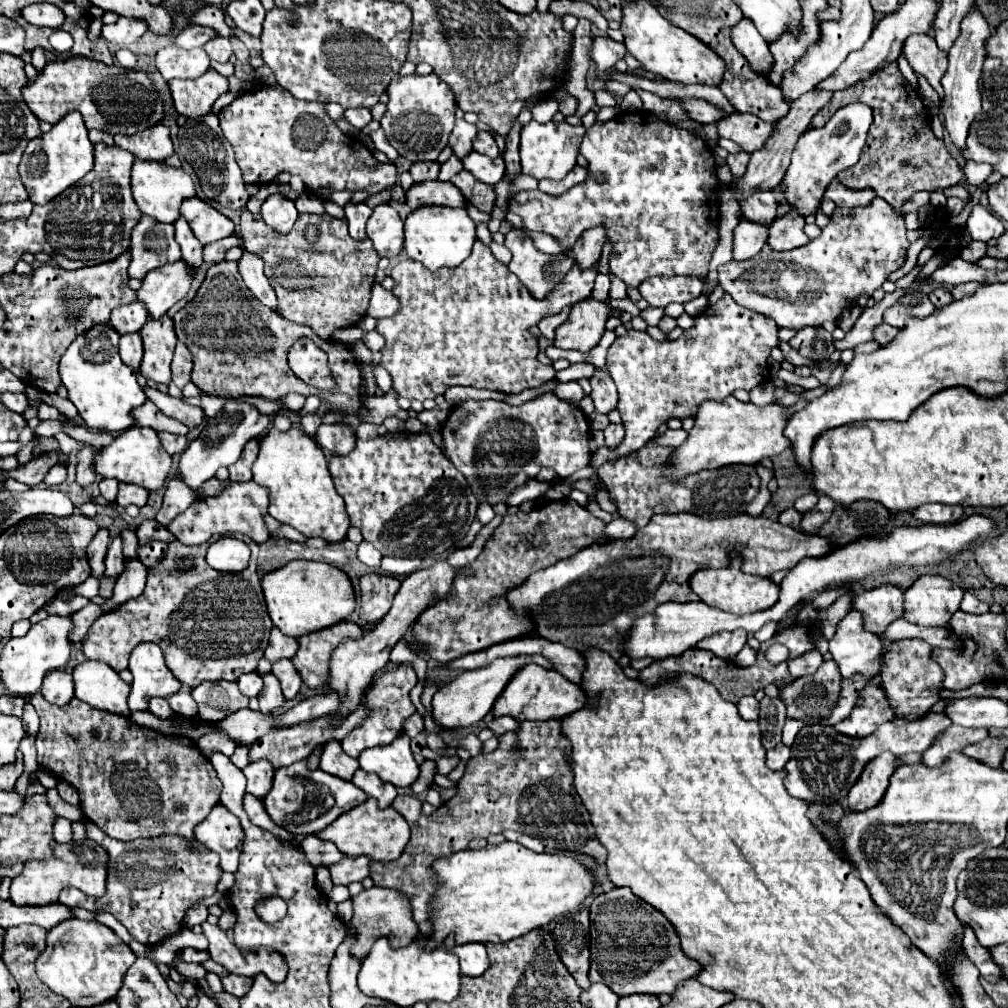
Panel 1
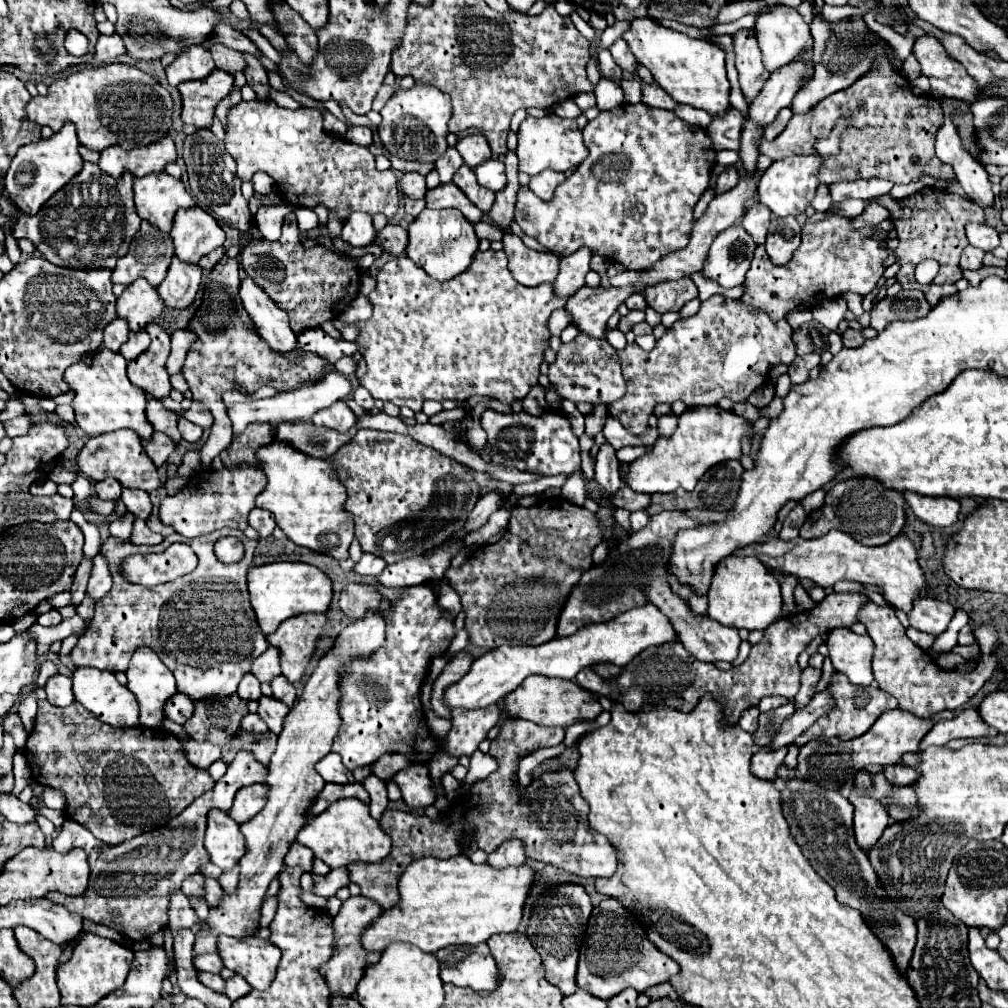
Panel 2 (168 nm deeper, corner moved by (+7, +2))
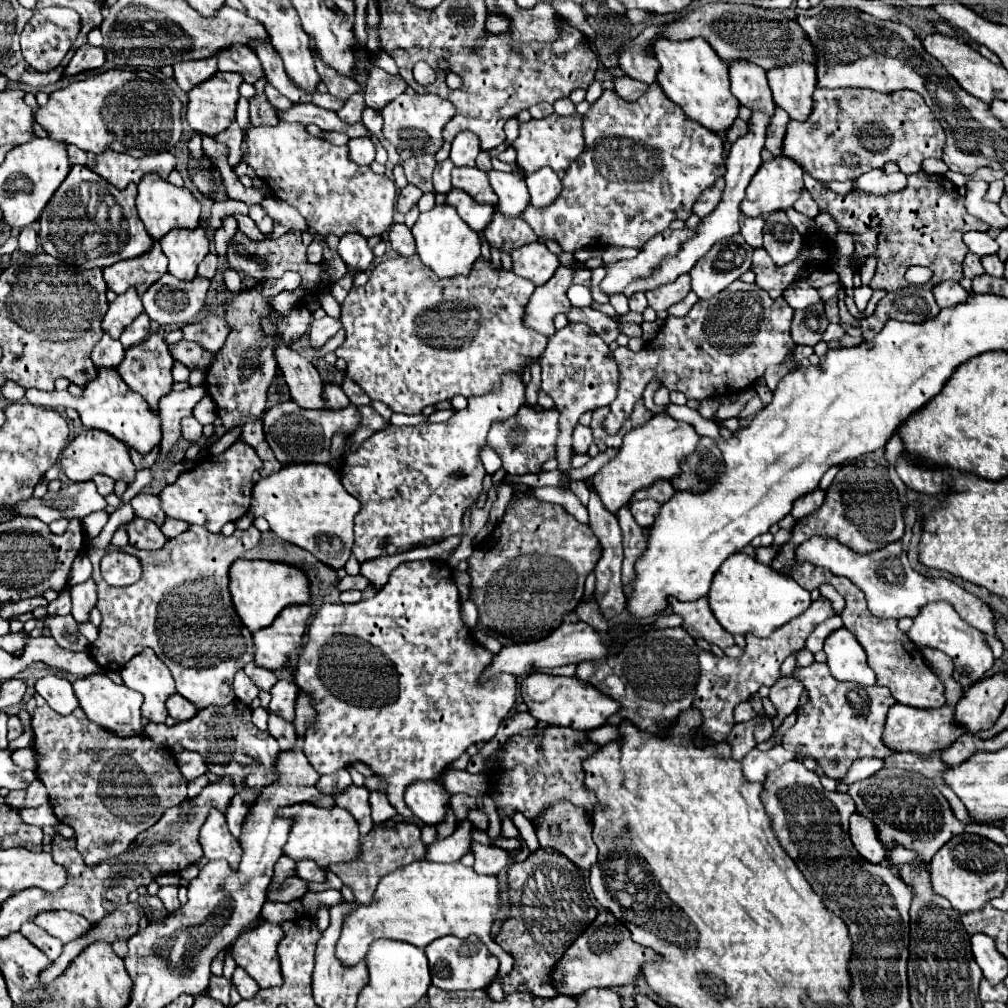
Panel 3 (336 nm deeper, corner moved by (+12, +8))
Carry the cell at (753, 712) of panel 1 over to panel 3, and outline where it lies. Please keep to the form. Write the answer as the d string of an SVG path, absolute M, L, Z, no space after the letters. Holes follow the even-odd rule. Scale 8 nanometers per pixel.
M744 701L744 703L740 703L740 705L734 709L734 721L736 721L736 723L752 721L754 717L756 717L756 713L754 713L754 709L752 709L750 701Z

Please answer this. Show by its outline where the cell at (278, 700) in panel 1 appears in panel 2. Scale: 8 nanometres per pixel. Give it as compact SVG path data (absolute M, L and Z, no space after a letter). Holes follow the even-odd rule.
M261 697L259 699L259 709L257 709L257 715L267 723L269 731L273 733L279 733L279 729L283 727L283 717L289 713L289 707L275 699L275 697Z

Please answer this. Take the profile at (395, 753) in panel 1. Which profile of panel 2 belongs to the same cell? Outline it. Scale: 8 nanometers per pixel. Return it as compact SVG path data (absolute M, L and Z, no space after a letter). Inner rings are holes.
M413 763L401 771L397 771L389 781L395 781L403 793L403 799L409 807L427 807L435 801L435 793L431 789L429 769L425 765Z

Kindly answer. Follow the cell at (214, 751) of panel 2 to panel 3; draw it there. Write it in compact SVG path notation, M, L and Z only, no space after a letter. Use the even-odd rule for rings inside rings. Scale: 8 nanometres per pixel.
M182 751L180 755L176 755L176 763L186 781L194 781L208 771L204 759L200 755L194 755L192 751Z

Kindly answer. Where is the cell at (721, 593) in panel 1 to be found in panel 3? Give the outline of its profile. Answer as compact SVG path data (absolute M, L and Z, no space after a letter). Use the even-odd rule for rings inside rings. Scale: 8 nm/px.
M742 553L730 555L730 559L720 565L712 579L708 601L718 623L728 633L752 633L756 637L768 637L778 627L804 613L812 603L810 593L802 589L794 579L776 573L768 565L762 565L754 557L746 557Z

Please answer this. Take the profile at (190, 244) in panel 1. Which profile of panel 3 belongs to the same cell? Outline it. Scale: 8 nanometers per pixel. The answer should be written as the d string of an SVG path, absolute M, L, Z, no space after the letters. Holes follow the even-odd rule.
M166 273L142 295L144 311L158 325L182 327L200 313L208 285L208 279L196 277L194 281L178 281Z

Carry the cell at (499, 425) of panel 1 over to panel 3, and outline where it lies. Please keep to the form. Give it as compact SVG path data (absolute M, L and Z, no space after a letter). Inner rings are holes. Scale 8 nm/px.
M522 405L514 419L506 423L494 423L488 433L490 447L504 461L504 469L508 475L526 475L540 473L544 461L556 455L556 439L558 439L558 411L534 411L528 405Z

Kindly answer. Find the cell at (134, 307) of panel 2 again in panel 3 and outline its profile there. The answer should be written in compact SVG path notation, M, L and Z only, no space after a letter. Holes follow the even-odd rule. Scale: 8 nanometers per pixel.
M134 289L122 293L116 297L114 303L110 303L108 313L102 319L102 329L104 333L108 333L112 339L120 339L122 331L138 317L138 313L142 313L142 301L140 297L134 293Z

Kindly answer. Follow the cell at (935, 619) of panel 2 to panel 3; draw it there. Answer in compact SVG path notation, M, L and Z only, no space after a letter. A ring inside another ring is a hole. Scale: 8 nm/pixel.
M928 603L926 607L922 607L922 615L918 615L918 619L914 619L914 625L908 631L908 637L918 647L940 649L946 655L950 655L956 665L952 671L952 677L964 689L968 689L970 685L980 681L984 677L984 673L990 671L994 665L994 655L984 639L984 633L970 627L966 621L962 621L960 615L954 611L954 607L950 607L950 603Z

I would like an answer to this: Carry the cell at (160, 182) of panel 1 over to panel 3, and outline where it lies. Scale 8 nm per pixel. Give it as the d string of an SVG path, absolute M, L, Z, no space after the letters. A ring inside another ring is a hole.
M146 175L142 183L138 185L138 197L136 197L138 217L144 223L148 235L152 239L162 239L172 229L196 229L200 223L200 203L198 199L186 189L186 187L174 187L172 183L158 179L158 175Z

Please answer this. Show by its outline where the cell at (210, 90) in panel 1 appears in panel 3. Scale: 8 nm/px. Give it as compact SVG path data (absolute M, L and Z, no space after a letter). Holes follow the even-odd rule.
M220 73L214 79L200 83L190 91L188 103L188 125L202 135L218 135L236 119L236 105L240 99L238 87L242 75Z

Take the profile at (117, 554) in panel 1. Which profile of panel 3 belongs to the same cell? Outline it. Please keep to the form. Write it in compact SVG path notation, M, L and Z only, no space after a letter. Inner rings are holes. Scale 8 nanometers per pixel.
M86 581L80 585L74 585L70 589L72 595L72 617L78 623L88 623L90 621L90 611L96 607L96 587L94 581Z

